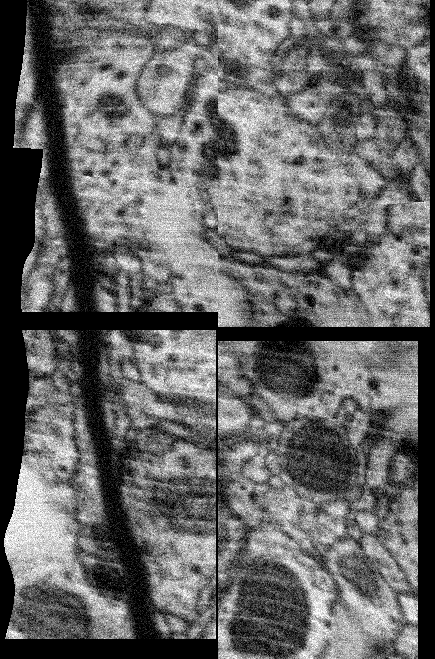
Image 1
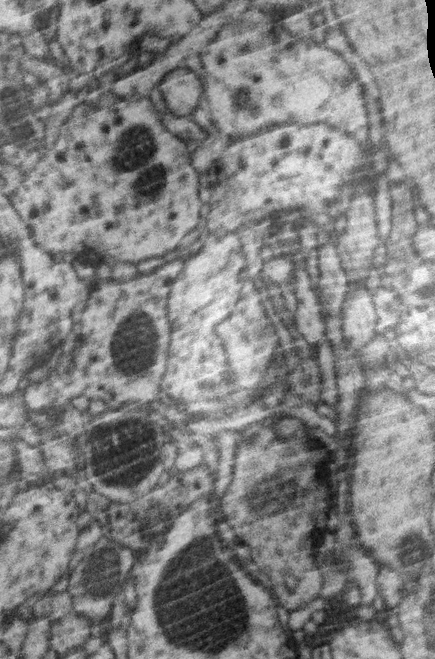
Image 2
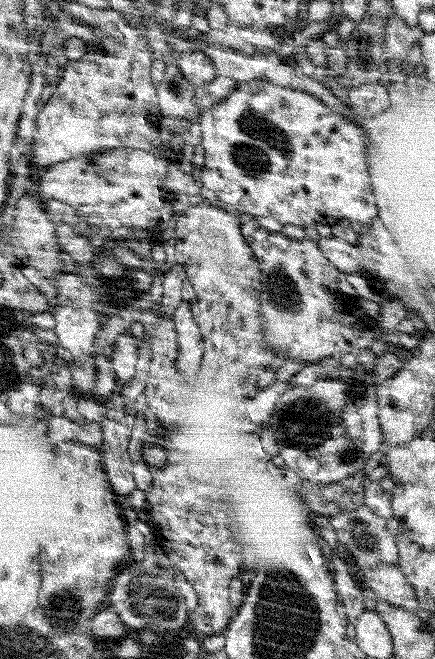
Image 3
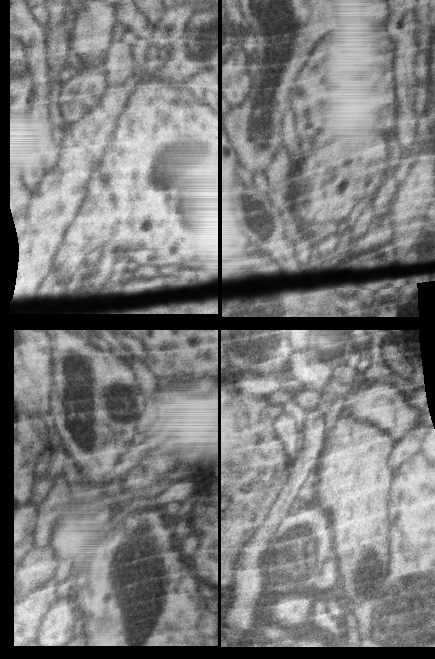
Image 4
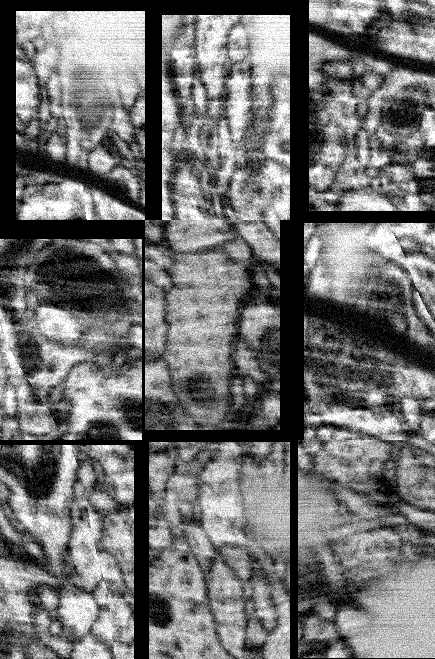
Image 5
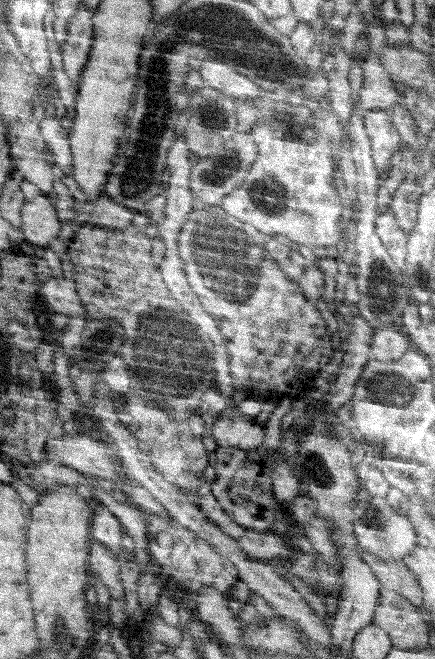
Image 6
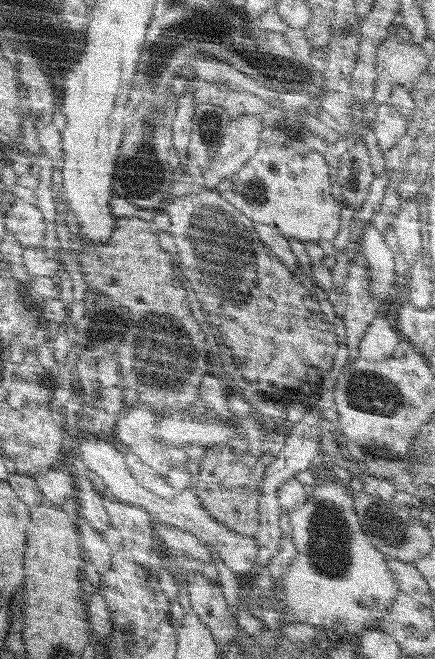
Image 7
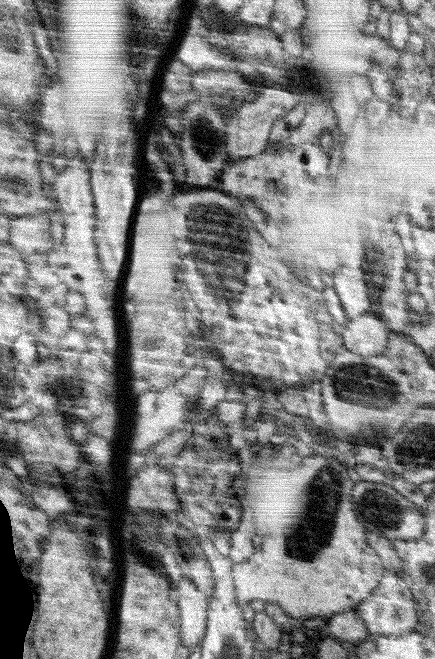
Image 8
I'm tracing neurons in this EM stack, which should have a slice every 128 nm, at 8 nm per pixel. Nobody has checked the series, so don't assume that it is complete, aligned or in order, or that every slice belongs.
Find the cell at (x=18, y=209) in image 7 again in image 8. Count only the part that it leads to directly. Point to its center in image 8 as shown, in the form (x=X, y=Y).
(x=32, y=234)

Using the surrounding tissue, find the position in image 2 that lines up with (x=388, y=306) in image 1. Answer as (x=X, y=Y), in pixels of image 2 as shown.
(x=53, y=325)

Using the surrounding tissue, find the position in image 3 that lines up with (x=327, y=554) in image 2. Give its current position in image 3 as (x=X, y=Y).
(x=169, y=589)

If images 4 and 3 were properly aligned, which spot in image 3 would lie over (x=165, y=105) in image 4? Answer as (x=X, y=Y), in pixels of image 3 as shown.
(x=289, y=103)

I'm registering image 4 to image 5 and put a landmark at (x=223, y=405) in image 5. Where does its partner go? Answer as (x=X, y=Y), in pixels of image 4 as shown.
(x=345, y=608)

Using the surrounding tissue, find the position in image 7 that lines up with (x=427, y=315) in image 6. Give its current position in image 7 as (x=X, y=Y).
(x=420, y=319)

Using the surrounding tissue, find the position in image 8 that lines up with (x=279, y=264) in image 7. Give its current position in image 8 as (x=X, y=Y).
(x=272, y=262)

